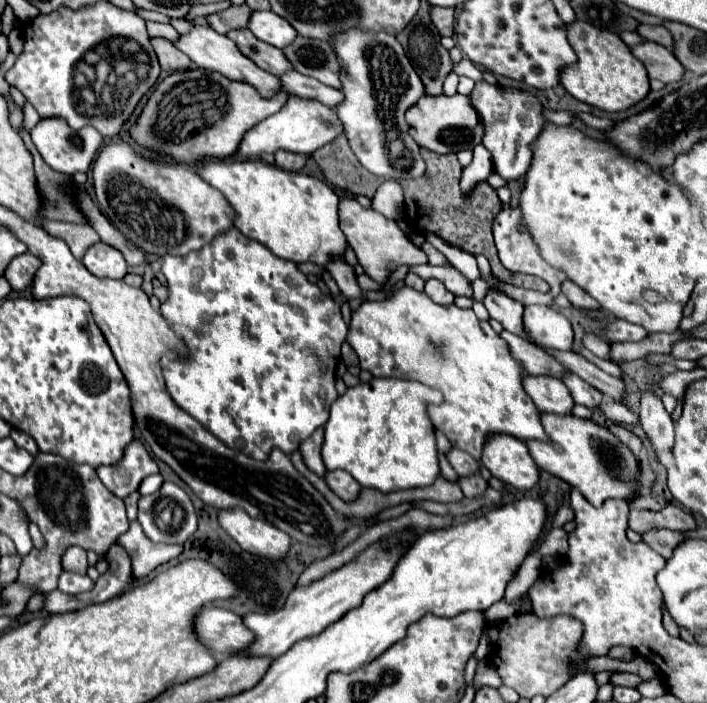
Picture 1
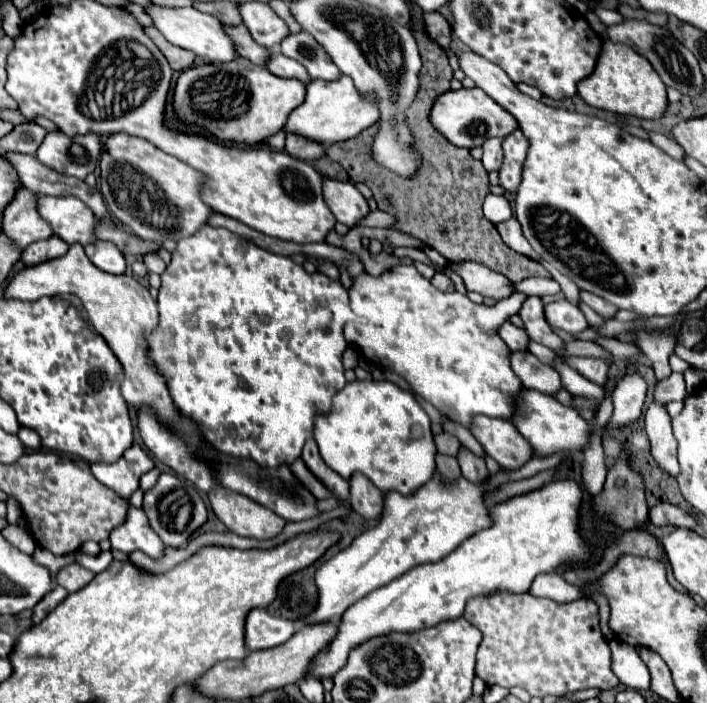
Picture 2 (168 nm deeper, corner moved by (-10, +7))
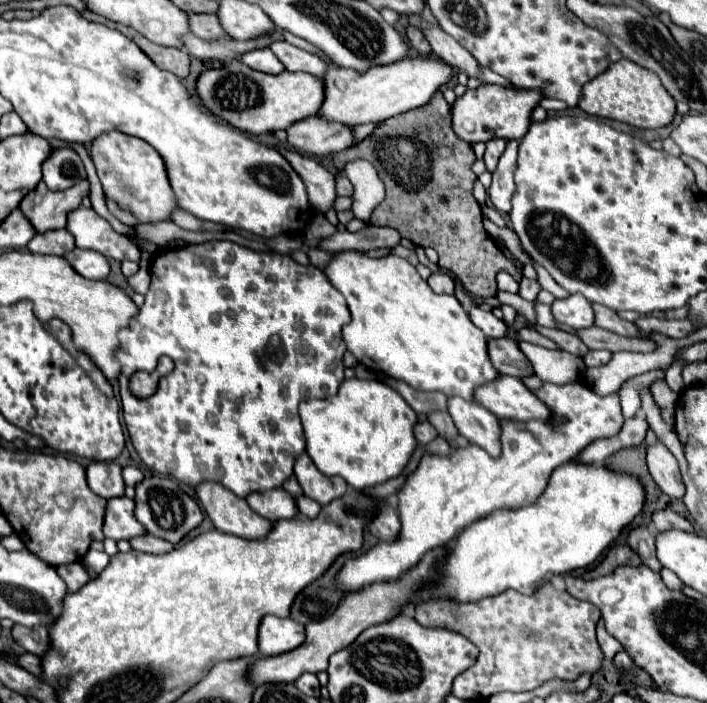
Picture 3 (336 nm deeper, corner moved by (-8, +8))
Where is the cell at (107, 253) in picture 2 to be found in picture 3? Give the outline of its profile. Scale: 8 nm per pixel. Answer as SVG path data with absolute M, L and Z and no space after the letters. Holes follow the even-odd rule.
M75 248L73 252L67 252L63 258L71 264L71 268L77 274L81 274L87 280L105 280L109 274L109 262L105 260L105 256L99 256L99 252Z

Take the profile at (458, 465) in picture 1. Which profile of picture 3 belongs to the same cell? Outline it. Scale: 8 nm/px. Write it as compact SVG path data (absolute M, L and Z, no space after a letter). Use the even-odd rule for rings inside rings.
M417 422L415 428L413 428L413 434L415 434L415 440L423 446L427 446L437 436L435 428L429 422Z

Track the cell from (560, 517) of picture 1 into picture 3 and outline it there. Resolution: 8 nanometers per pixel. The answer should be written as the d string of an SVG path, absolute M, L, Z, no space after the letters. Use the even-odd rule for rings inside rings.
M635 528L629 534L629 546L639 554L641 562L645 566L653 566L655 570L661 568L657 556L655 556L655 536L647 528Z

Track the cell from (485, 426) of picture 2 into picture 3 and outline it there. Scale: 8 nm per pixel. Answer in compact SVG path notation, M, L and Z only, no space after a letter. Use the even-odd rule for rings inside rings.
M459 396L447 400L447 412L453 418L453 424L461 436L471 444L485 448L491 456L499 452L499 420L481 408L477 402L467 402Z

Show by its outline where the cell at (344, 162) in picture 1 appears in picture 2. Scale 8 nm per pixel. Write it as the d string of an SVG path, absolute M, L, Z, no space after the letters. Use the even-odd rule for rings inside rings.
M411 1L411 9L411 31L419 45L423 69L419 97L407 111L407 123L411 125L411 131L415 131L417 145L423 153L423 173L419 173L419 177L405 179L383 169L381 165L375 165L375 161L371 159L371 141L377 125L367 127L353 139L329 145L325 149L325 155L341 163L353 183L365 183L373 191L379 209L389 211L397 217L395 229L419 237L425 245L439 251L449 263L461 263L467 259L479 261L489 269L503 273L509 281L521 281L527 277L551 277L551 273L539 261L531 261L529 257L519 255L513 249L507 249L507 245L499 237L497 227L483 215L483 199L489 193L489 175L483 169L481 161L473 159L467 149L451 145L439 131L431 127L431 123L427 123L427 113L435 97L439 93L449 91L453 69L449 65L447 51L441 45L437 45L435 39L431 39L425 31L423 9L415 1Z

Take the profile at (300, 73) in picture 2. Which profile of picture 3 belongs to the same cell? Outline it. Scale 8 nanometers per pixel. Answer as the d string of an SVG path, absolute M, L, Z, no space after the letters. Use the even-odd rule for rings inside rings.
M261 48L261 52L247 52L239 60L243 64L247 64L249 68L259 70L259 72L267 72L267 74L279 74L285 70L285 66L277 60L277 56L273 56L273 52L269 48Z

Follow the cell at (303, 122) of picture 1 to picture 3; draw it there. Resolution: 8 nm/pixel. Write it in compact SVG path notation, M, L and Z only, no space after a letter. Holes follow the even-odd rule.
M405 58L385 66L371 66L369 72L357 72L353 68L329 66L325 74L325 102L319 116L325 120L341 120L343 124L367 124L383 122L397 114L425 106L431 96L445 86L451 76L459 72L455 66L439 58Z

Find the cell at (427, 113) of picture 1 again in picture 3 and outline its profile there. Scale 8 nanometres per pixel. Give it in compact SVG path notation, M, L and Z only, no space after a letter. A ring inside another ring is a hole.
M481 84L477 90L467 90L453 104L453 130L455 134L469 142L487 142L493 138L505 140L521 140L529 128L531 112L539 106L543 94L539 90L523 90L523 88L505 88L497 84Z

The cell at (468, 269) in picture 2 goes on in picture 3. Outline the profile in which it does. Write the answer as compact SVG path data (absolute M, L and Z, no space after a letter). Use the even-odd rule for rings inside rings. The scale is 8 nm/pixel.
M501 270L501 272L497 274L497 288L515 294L515 292L519 290L519 284L517 284L517 280L515 280L511 274L507 274L507 272Z

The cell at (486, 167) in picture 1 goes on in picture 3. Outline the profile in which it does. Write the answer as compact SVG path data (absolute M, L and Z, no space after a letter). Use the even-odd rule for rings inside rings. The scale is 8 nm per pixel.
M497 138L497 140L489 140L489 142L487 142L487 150L485 150L483 160L485 160L489 172L495 172L497 162L499 162L499 158L501 158L505 146L507 146L507 140L501 140L501 138Z

